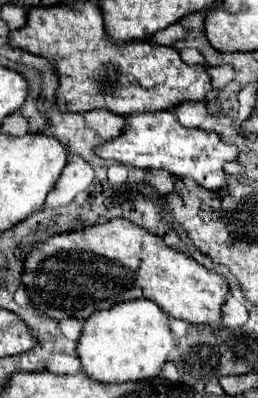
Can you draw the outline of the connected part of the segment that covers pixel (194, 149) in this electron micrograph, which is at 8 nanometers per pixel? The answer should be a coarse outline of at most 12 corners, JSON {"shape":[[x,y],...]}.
{"shape":[[169,110],[129,114],[93,152],[225,186],[235,146]]}

